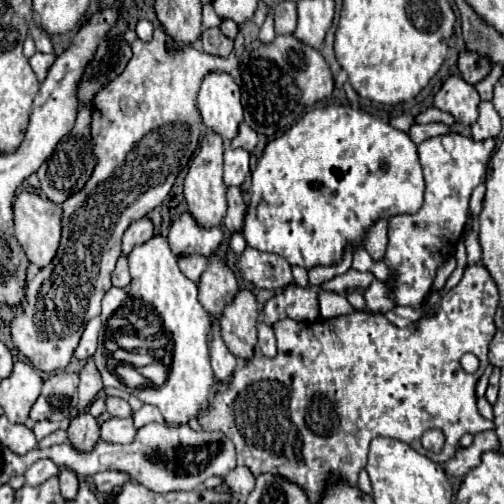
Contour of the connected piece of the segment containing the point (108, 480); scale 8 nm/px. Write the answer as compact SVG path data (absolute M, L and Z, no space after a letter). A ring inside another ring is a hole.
M98 472L92 482L98 492L112 492L122 488L128 482L128 476L124 476L122 472Z

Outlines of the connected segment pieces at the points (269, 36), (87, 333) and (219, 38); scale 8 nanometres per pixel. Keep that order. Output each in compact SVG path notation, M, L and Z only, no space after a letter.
M268 16L268 18L264 20L264 24L262 24L262 28L260 28L258 40L260 40L262 44L270 44L274 38L276 38L276 34L274 34L274 18Z
M98 316L92 318L92 320L86 324L86 330L84 330L82 338L80 338L80 344L78 344L76 352L74 352L74 356L76 356L78 360L86 360L86 358L90 358L90 356L96 352L96 340L98 340L100 328L102 328L102 322L100 322Z
M210 28L210 30L204 30L202 34L202 48L206 54L212 54L212 56L228 56L234 48L234 42L228 40L220 28Z

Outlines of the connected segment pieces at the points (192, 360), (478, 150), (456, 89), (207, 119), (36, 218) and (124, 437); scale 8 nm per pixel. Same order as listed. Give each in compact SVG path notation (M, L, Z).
M152 236L148 244L142 244L140 248L132 250L128 262L132 282L126 288L110 288L104 294L100 318L104 320L106 328L108 320L128 300L146 302L154 310L154 316L162 318L162 330L164 334L170 334L174 344L168 378L162 386L134 388L130 390L130 394L134 394L144 404L156 406L166 422L188 424L188 420L198 418L202 410L210 408L210 398L214 394L214 374L210 368L210 332L212 332L210 316L198 302L198 286L192 284L192 280L188 280L180 272L166 238Z
M446 134L428 138L418 146L426 180L424 204L416 214L392 216L392 220L388 220L388 248L384 262L392 270L392 296L396 296L400 306L422 306L432 288L436 270L454 254L458 238L470 216L470 194L484 182L495 145L496 139L472 142L472 138L460 134Z
M450 76L434 98L434 106L452 114L460 124L474 124L478 120L478 104L480 96L474 86L458 76Z
M210 72L198 94L198 110L208 130L222 136L222 140L236 138L242 122L242 104L240 88L232 76Z
M20 192L14 200L14 224L16 224L16 240L24 248L30 264L44 268L56 256L60 234L62 234L62 206L52 204L50 200L38 196L36 192Z
M110 418L108 422L102 424L100 430L100 438L110 444L130 444L134 436L136 436L136 428L132 418L124 418L124 420Z

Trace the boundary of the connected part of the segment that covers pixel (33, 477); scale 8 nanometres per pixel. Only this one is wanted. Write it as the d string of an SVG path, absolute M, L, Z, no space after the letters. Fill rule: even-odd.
M44 458L44 460L34 462L34 464L28 468L28 472L24 474L24 478L26 478L26 482L28 482L30 486L38 486L38 484L46 482L50 476L56 476L58 472L60 472L60 468L58 468L52 460Z

